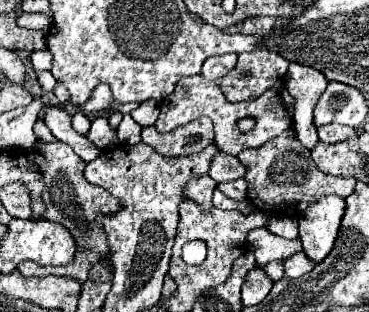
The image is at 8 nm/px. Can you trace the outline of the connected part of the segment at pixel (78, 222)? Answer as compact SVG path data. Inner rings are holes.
M63 142L41 144L41 146L35 146L27 156L31 162L35 162L43 170L43 180L45 180L43 200L47 204L47 212L43 214L43 218L55 220L71 230L71 234L77 240L77 258L75 258L75 264L71 264L71 266L69 264L67 266L39 266L35 262L21 262L17 270L23 276L49 276L49 274L69 276L83 284L87 280L87 272L89 272L91 264L109 254L107 238L103 236L103 230L99 228L99 224L95 224L95 214L97 212L113 214L119 210L121 204L105 188L89 184L85 180L85 176L83 176L85 162L79 160L79 156L75 156L75 152L71 148L67 148L67 144L63 144Z

